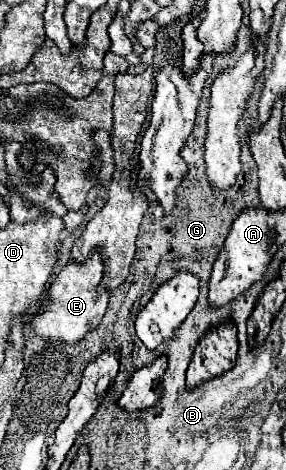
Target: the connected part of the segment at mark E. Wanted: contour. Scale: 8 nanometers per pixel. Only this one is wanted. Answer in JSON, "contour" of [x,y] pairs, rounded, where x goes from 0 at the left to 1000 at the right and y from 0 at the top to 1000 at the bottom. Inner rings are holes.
{"contour":[[[322,540],[294,562],[245,557],[168,613],[168,638],[154,643],[154,660],[133,664],[112,681],[119,711],[154,723],[199,721],[231,732],[280,728],[315,702],[329,702],[350,689],[371,664],[378,621],[343,617],[350,596],[357,596],[350,540]]]}

